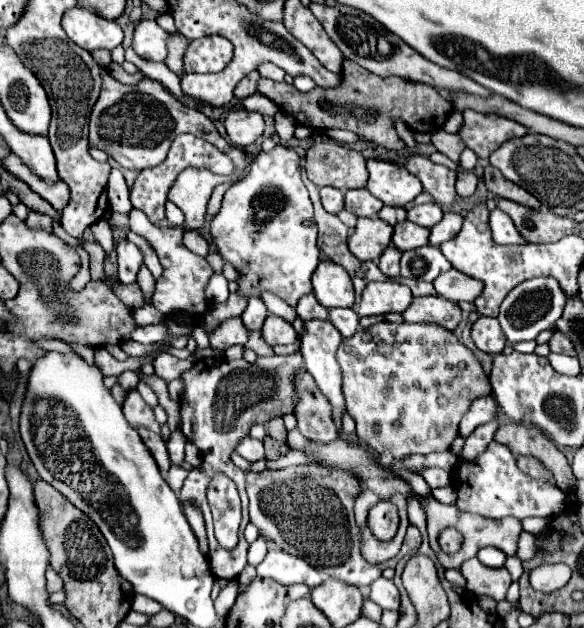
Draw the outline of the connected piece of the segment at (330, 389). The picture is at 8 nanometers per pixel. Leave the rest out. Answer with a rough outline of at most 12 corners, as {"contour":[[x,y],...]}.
{"contour":[[308,320],[300,332],[306,370],[340,414],[346,410],[330,320]]}

